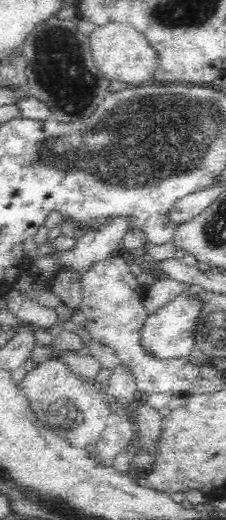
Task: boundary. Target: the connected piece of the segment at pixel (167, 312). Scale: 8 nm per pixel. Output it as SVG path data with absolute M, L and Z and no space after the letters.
M186 288L174 300L170 300L168 304L148 315L141 330L142 346L160 358L188 356L194 351L194 328L196 328L198 316L200 316L202 308L205 306L205 302L199 294L199 288Z

